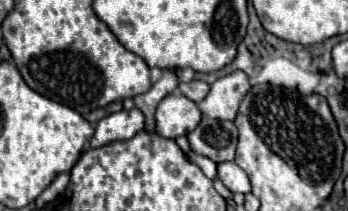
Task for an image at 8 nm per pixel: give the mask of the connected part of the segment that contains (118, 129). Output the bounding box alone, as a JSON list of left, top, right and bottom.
[90,108,144,148]

